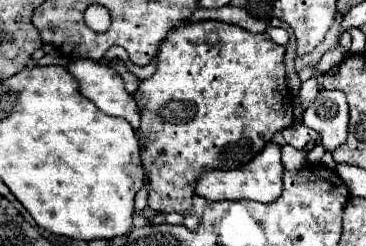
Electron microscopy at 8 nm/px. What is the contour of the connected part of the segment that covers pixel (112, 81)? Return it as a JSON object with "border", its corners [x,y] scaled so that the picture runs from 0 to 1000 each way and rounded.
{"border":[[[199,244],[189,293],[210,317],[221,382],[260,415],[276,455],[342,480],[363,528],[380,520],[380,439],[342,366],[331,309],[303,268],[254,244]]]}

